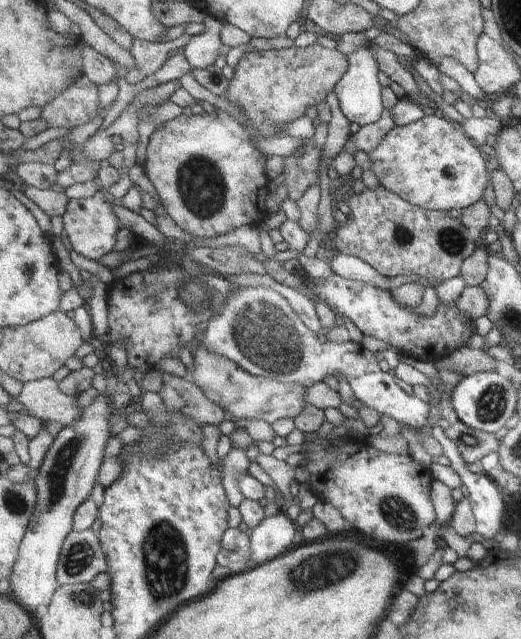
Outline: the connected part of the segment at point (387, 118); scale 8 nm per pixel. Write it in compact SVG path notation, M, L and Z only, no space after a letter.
M386 109L377 123L362 126L356 134L353 134L345 145L344 151L352 156L357 151L365 151L370 154L383 143L385 137L395 126L392 109Z

